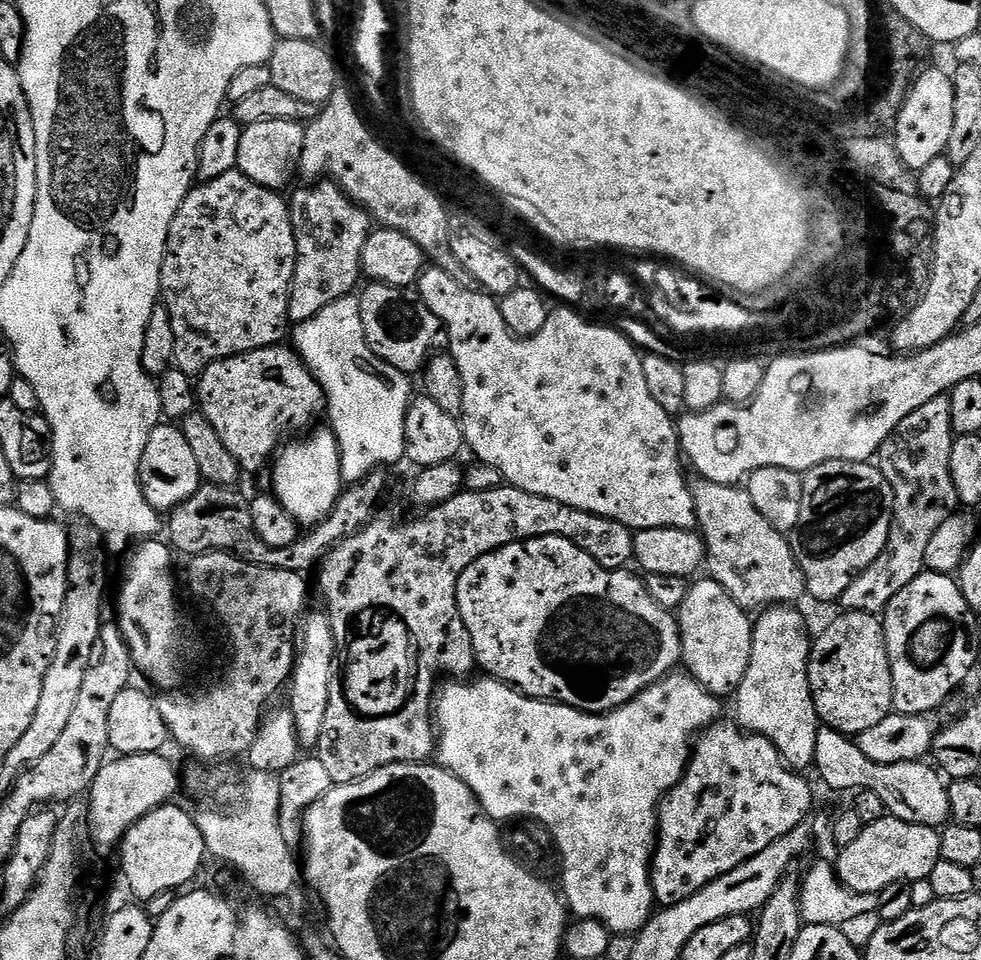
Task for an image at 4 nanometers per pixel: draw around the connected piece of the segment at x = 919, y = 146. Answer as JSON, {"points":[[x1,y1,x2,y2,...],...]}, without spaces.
{"points":[[925,67,914,82,906,102,902,106,902,114,898,114,898,122,894,129,894,143,900,161,910,170,919,170,934,162,934,158,945,155,950,142,950,133,954,130,954,82,951,75,940,68]]}

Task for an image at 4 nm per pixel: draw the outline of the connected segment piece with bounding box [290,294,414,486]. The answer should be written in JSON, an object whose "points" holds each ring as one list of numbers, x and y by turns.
{"points":[[349,294,330,302,326,310,318,310,314,318,295,325,290,332,290,344,310,370,310,374,322,386,326,401,326,420,338,442,340,466,345,485,351,486,374,471,383,469,384,464,396,464,406,456,406,414,412,405,414,391,409,373,394,370,366,342,362,330,362,310,359,295]]}

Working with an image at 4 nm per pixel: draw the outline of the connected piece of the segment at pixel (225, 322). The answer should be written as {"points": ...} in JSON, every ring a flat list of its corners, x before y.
{"points":[[237,170,230,174,222,174,222,178,214,178,205,184,197,183,192,191,186,194,182,206,178,206,178,214,174,214,174,222,170,222,164,261,160,271,160,300,170,314,170,326,174,326,174,366,182,370,182,374,193,378,199,377,200,373,206,371,214,362,269,348,285,339,290,328,288,293,289,284,295,274,296,244,290,204,285,197,283,200,280,196,283,195,279,191,258,186,258,182,246,178,246,174]]}

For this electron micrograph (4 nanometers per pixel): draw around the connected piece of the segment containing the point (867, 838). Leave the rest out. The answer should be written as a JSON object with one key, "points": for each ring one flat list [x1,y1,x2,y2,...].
{"points":[[887,815,878,822,863,825,858,838,843,845,839,852,840,857,834,860,834,867,840,881,855,892,877,893,894,882,927,880,940,861,940,832,930,826,902,822]]}

